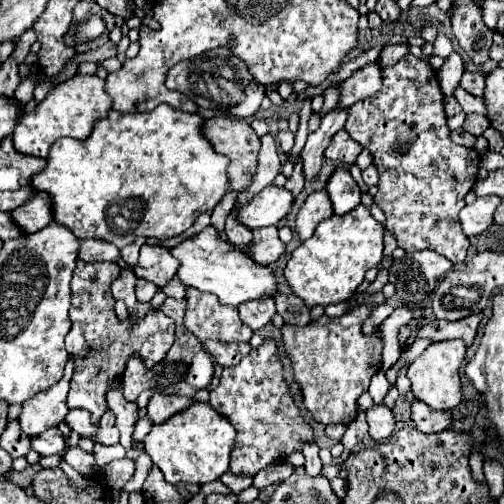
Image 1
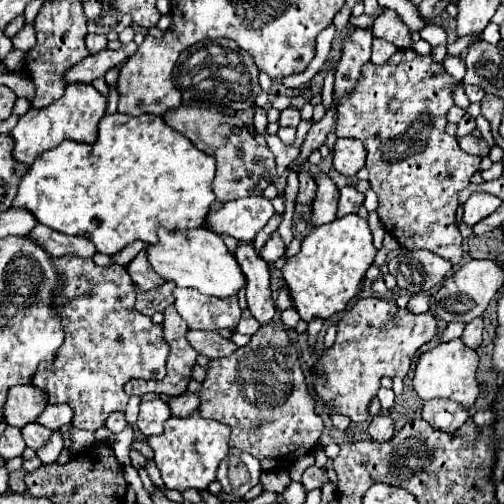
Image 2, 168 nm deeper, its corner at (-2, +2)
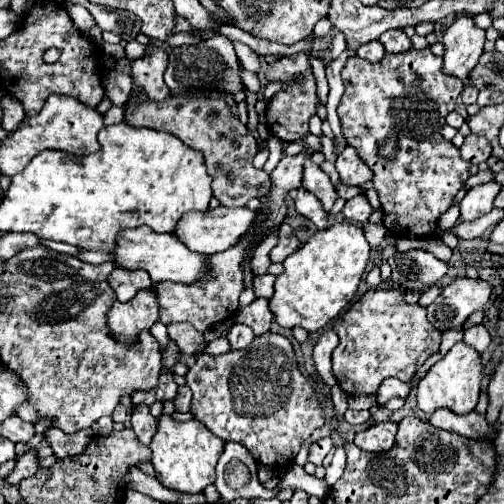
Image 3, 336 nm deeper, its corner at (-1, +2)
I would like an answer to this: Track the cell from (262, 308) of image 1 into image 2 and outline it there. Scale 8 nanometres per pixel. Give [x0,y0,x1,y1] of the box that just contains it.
[236,310,260,336]

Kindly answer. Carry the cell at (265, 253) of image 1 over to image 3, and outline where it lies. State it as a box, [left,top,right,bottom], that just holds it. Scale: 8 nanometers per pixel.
[269,222,299,262]

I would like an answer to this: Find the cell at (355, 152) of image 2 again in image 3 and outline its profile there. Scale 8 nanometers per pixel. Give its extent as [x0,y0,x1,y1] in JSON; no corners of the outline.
[335,146,373,186]

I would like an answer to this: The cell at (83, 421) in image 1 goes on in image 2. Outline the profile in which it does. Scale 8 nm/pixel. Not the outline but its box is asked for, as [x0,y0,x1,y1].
[38,406,72,430]

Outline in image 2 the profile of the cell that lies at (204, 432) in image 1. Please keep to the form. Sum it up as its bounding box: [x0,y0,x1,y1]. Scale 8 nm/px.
[148,412,230,490]

